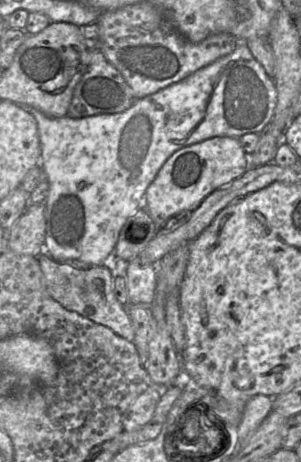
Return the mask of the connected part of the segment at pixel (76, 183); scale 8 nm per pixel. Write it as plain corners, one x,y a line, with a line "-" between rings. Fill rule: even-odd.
239,41
235,50
229,55
217,59
177,83
171,84
145,98
136,100
129,109
121,113
97,114
84,118
71,118
67,115
54,118
31,106
20,105
26,111
30,112
37,121
41,144
40,165
43,168
44,177
46,177
49,183
49,193
45,202
46,239
44,251
52,258
61,262
81,262
93,266
102,265
109,262
111,258
114,259
115,245
123,226
127,219
143,205
148,186
154,180
166,160
174,152
185,146
190,146
209,138
233,137
239,139
249,133
260,134
272,120
276,104
277,90
273,79
268,76
263,66
254,58
245,43

